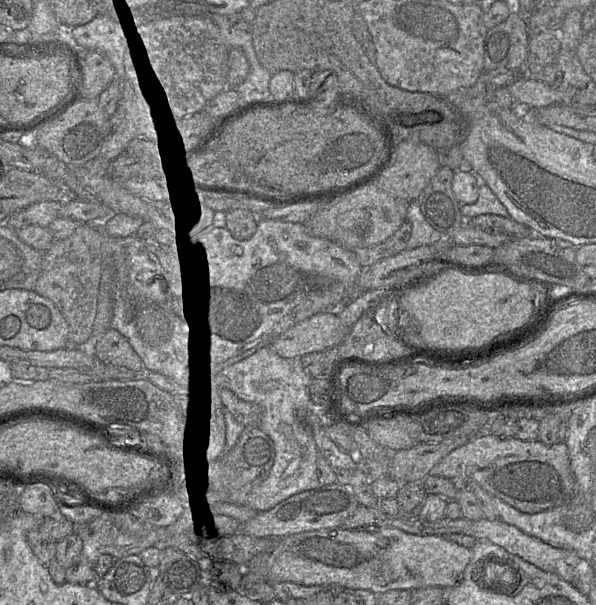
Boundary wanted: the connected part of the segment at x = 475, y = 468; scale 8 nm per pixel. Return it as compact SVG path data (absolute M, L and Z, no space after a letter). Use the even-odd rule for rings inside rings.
M479 434L454 449L430 473L451 479L458 485L476 482L492 496L529 514L564 504L575 494L576 486L565 442L547 445L540 440L500 439L491 434Z

